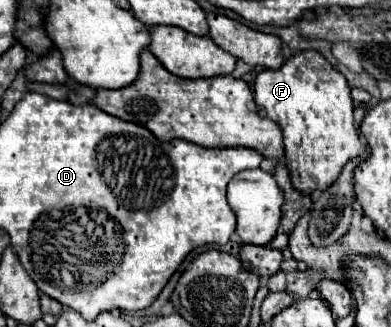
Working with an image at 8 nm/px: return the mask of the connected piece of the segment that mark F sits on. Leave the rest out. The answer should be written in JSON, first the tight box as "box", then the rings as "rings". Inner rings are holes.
{"box":[255,50,367,194],"rings":[[[305,50],[289,60],[283,62],[281,68],[277,70],[261,70],[259,76],[255,78],[255,104],[259,116],[271,118],[273,122],[279,124],[283,130],[283,142],[285,142],[285,162],[291,170],[291,182],[297,190],[303,190],[305,194],[311,194],[315,190],[327,190],[337,176],[341,174],[343,166],[357,156],[367,156],[367,148],[361,142],[355,120],[353,120],[353,102],[351,102],[351,88],[345,80],[345,76],[335,70],[321,52],[317,50]]]}

